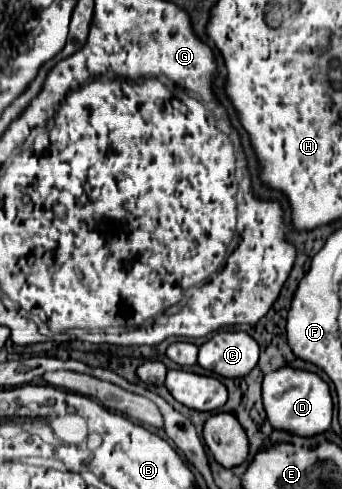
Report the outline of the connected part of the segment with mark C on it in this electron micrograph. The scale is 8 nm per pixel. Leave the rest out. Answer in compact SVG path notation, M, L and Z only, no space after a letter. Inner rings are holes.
M217 332L199 348L197 364L223 378L247 376L259 360L257 342L245 332Z

